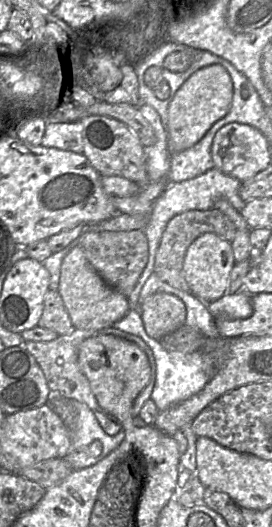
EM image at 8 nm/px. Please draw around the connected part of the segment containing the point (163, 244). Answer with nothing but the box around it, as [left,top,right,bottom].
[153,209,237,292]

